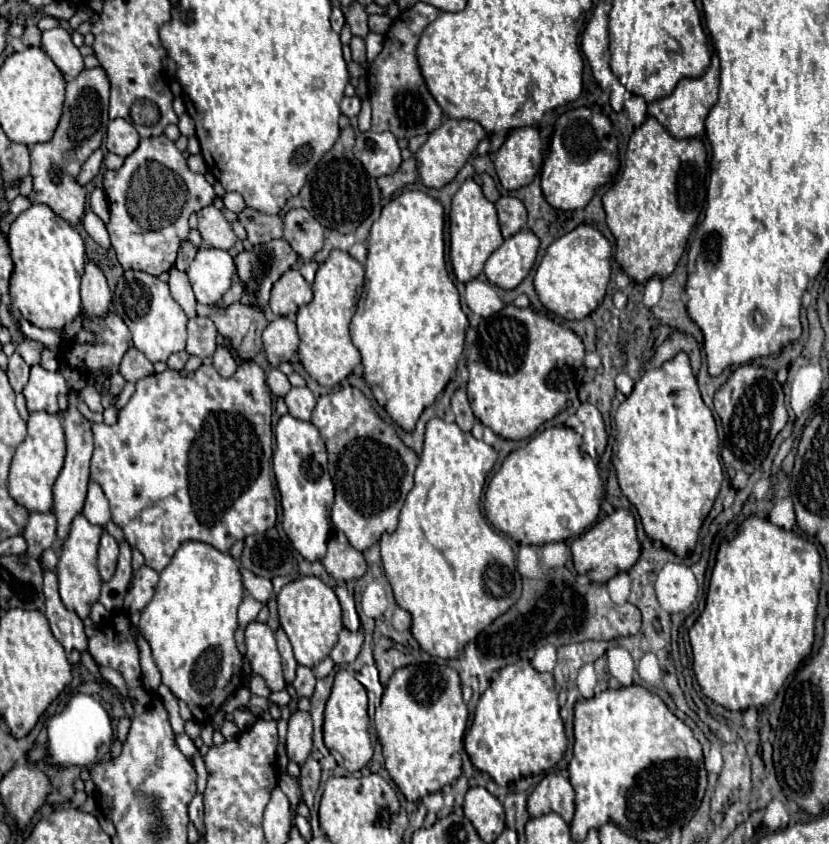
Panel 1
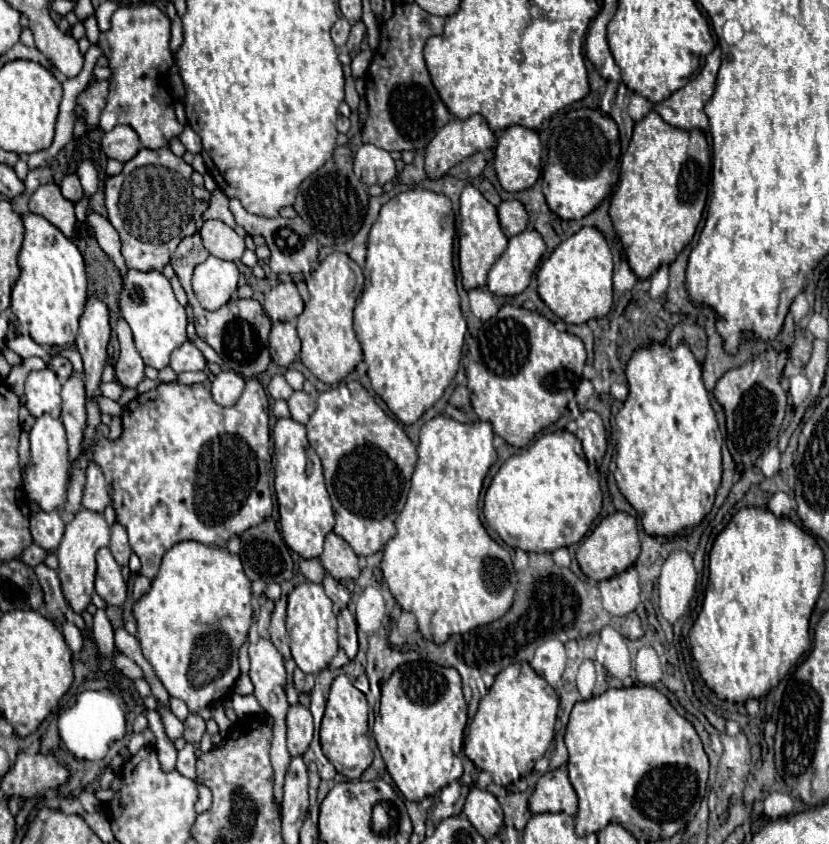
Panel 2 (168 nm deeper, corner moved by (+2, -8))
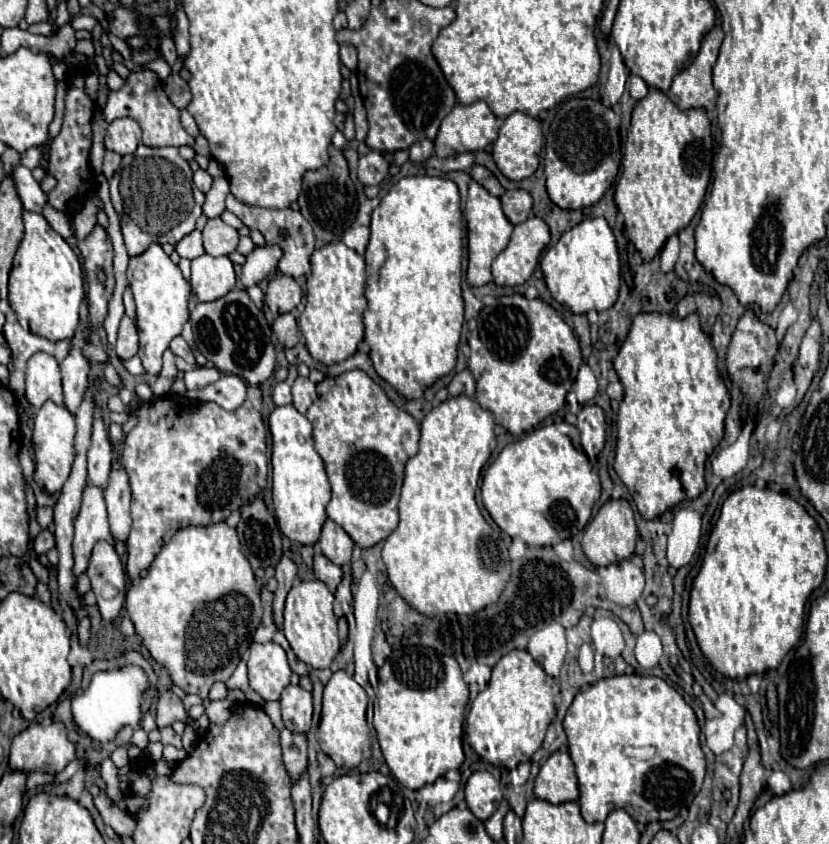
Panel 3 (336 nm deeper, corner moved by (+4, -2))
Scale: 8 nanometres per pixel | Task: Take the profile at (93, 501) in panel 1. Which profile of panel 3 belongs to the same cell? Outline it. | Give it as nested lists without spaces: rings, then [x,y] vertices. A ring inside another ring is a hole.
[[[95,408],[91,448],[87,452],[87,482],[105,490],[111,472],[111,442],[107,438],[107,428],[101,418],[101,410]]]

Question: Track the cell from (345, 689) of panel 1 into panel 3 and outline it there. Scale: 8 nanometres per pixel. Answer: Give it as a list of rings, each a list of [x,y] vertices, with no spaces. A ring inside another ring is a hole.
[[[337,670],[325,686],[323,692],[323,712],[317,738],[321,750],[329,756],[339,768],[357,768],[361,760],[371,758],[371,733],[365,720],[367,710],[367,692],[343,670]]]

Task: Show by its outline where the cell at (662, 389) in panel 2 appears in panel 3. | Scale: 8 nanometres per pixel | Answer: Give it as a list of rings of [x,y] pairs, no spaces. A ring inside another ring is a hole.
[[[639,314],[635,316],[633,320],[633,326],[627,334],[627,340],[623,342],[615,362],[613,362],[615,370],[617,370],[617,376],[621,380],[621,384],[625,386],[625,396],[619,404],[619,412],[617,412],[617,450],[615,450],[615,462],[613,462],[613,468],[617,472],[617,476],[621,478],[621,482],[627,486],[639,514],[645,518],[645,520],[657,520],[661,514],[665,514],[667,510],[675,508],[679,502],[683,500],[695,500],[699,498],[701,492],[705,492],[707,488],[707,482],[705,482],[705,462],[709,458],[709,454],[713,454],[715,446],[721,442],[723,438],[723,426],[725,426],[725,414],[729,410],[729,404],[731,404],[731,398],[729,398],[729,392],[723,384],[723,380],[719,378],[719,372],[717,372],[717,364],[715,364],[715,350],[711,346],[711,340],[707,334],[701,332],[699,328],[699,318],[697,314],[691,314],[683,320],[675,318],[675,316],[667,316],[667,314]]]

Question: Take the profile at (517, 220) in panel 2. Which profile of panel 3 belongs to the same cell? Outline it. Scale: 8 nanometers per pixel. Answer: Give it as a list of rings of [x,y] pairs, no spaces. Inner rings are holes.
[[[507,190],[501,196],[501,204],[503,204],[503,212],[507,220],[513,226],[525,222],[531,214],[531,196],[525,190]]]

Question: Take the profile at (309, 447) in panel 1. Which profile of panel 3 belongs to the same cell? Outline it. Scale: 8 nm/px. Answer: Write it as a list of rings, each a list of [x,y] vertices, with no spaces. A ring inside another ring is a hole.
[[[279,406],[269,416],[269,430],[273,436],[273,506],[279,530],[293,542],[313,546],[319,542],[323,522],[327,520],[325,510],[331,500],[331,486],[323,460],[313,448],[311,424],[295,406]]]

